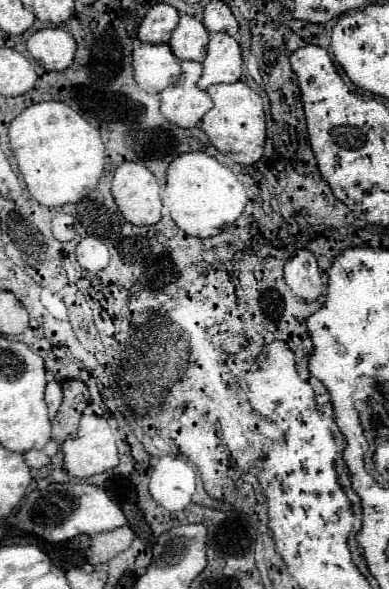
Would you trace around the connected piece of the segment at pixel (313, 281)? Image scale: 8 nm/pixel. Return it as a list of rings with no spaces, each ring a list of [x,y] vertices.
[[[299,249],[285,263],[285,275],[283,277],[289,283],[289,287],[297,299],[315,301],[323,291],[317,261],[315,261],[313,253],[307,249]]]

